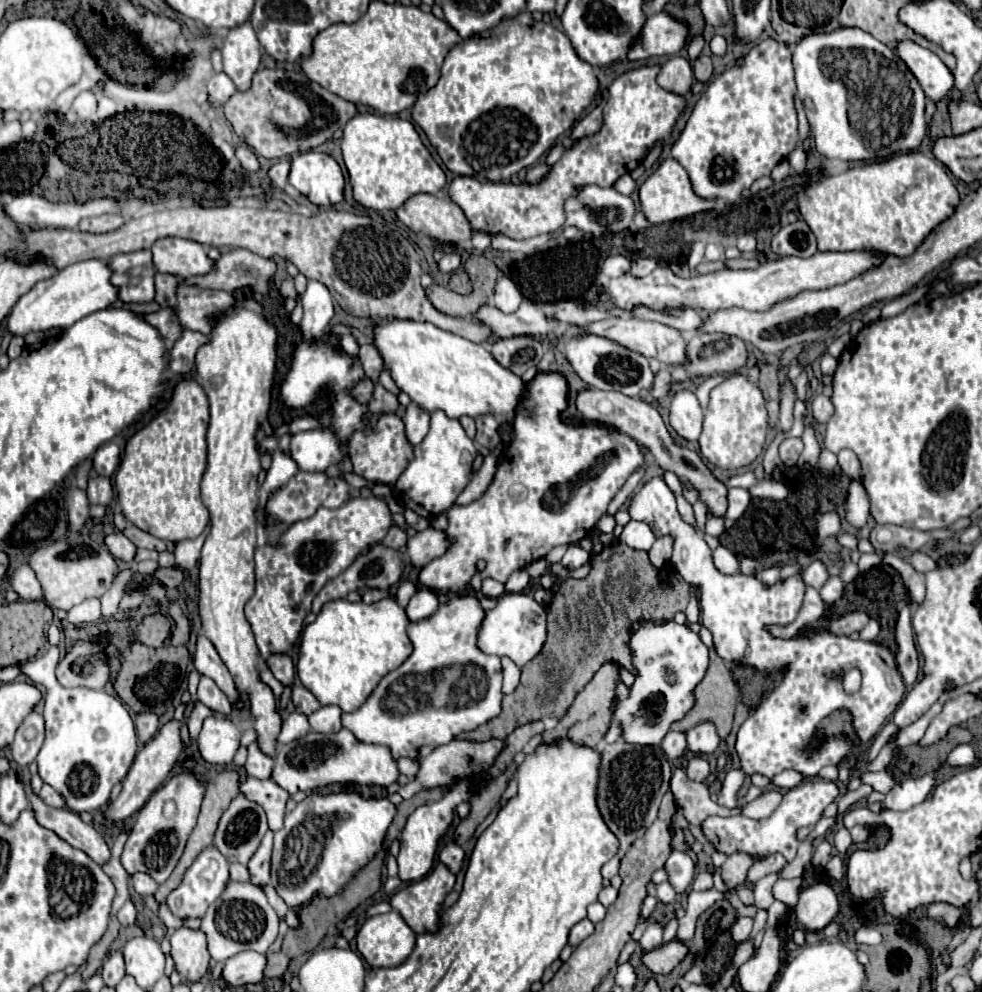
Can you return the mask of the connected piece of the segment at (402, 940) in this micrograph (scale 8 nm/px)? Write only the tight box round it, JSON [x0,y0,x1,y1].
[356,911,416,967]

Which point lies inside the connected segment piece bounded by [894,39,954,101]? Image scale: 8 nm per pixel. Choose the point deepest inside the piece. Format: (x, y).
(934, 77)

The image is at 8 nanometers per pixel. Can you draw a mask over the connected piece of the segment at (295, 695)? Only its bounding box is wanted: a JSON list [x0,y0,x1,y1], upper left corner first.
[292,679,320,715]

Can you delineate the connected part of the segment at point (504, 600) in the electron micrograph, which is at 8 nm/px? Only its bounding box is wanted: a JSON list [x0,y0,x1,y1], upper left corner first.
[478,593,546,667]

